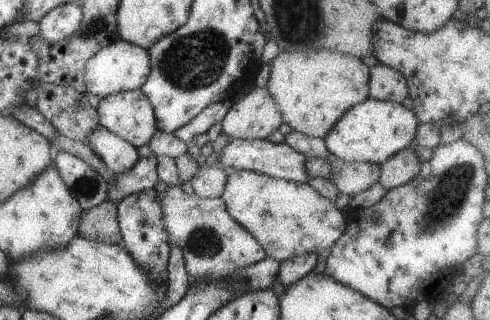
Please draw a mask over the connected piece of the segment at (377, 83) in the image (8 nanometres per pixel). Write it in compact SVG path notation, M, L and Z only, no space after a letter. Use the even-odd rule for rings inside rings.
M381 63L370 68L369 98L402 103L408 96L405 76L397 69Z

